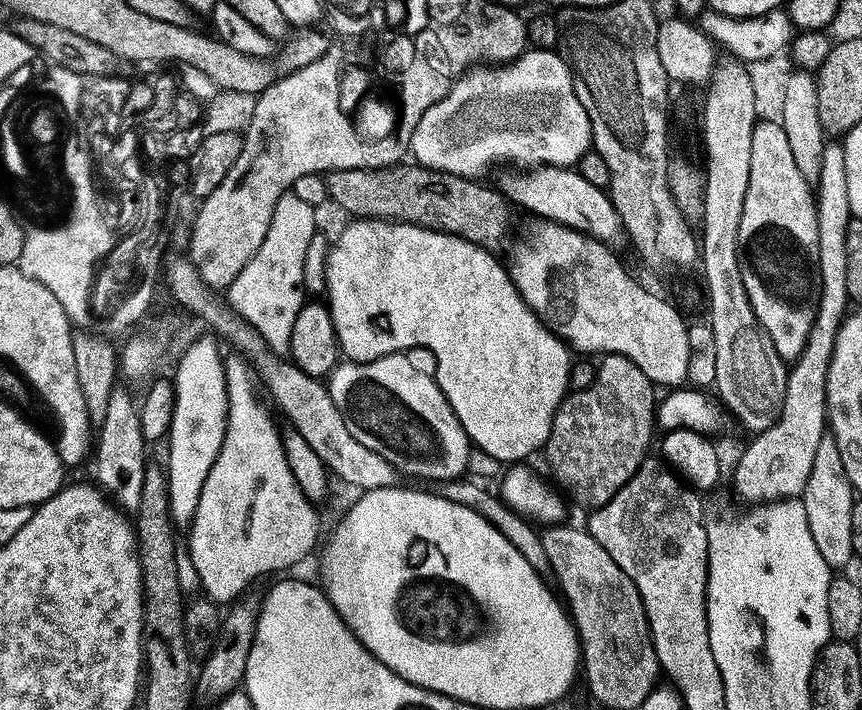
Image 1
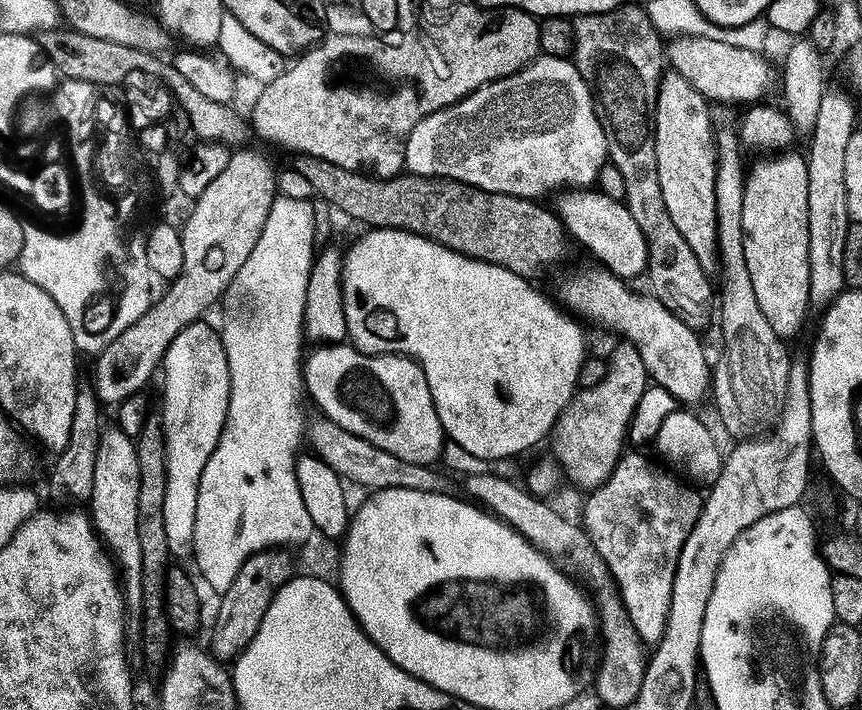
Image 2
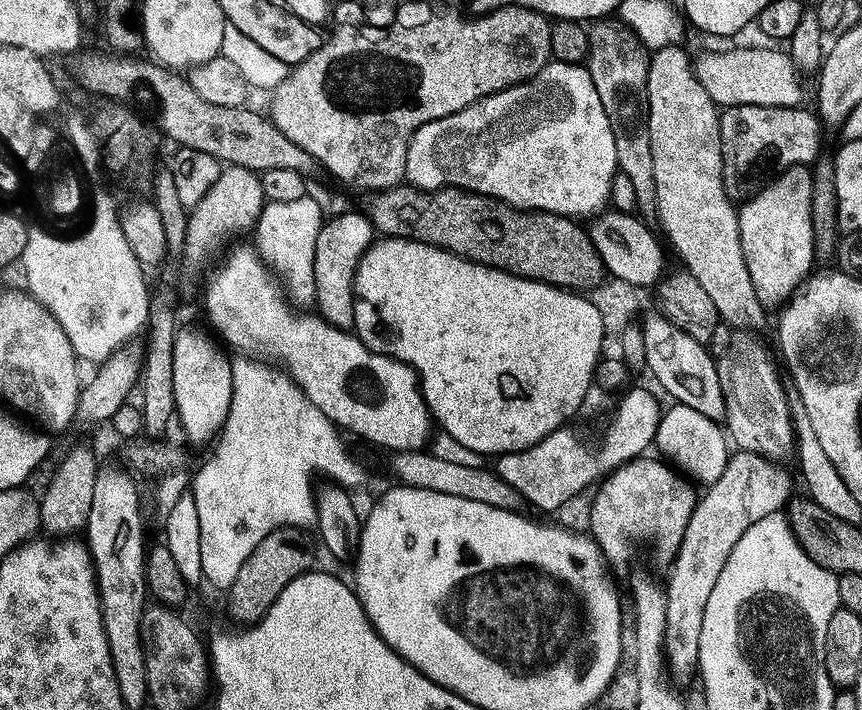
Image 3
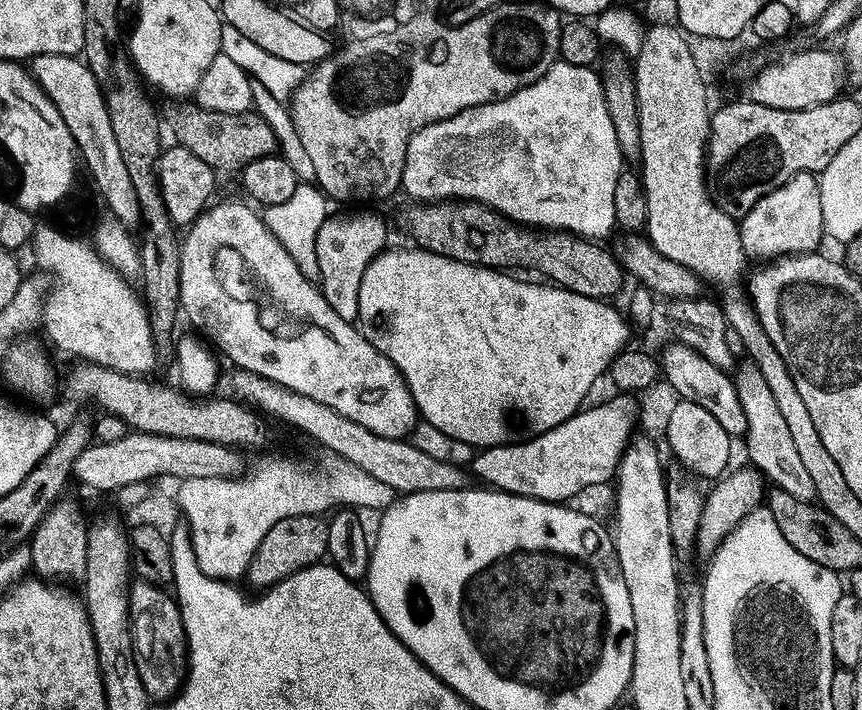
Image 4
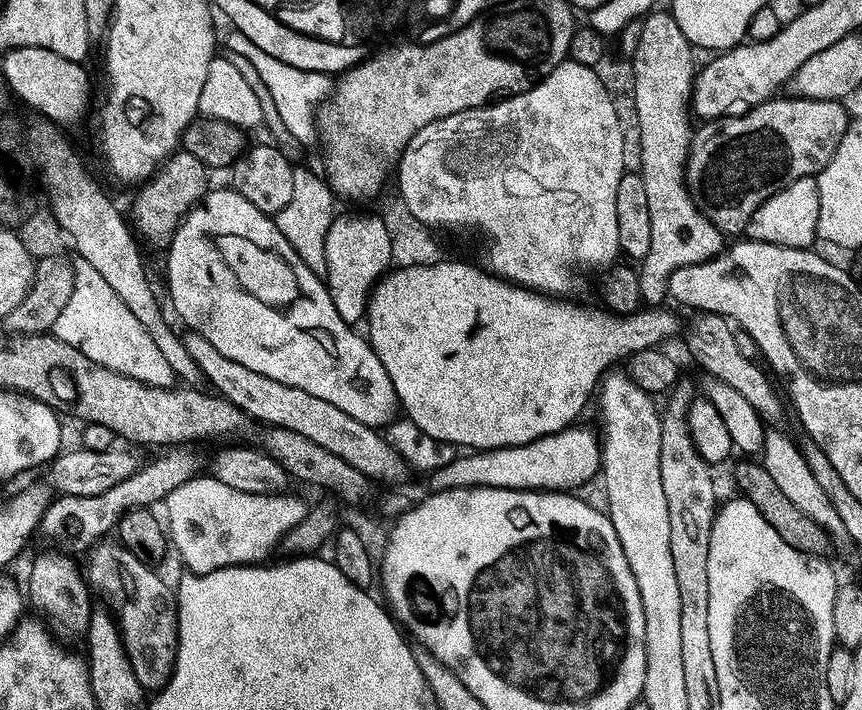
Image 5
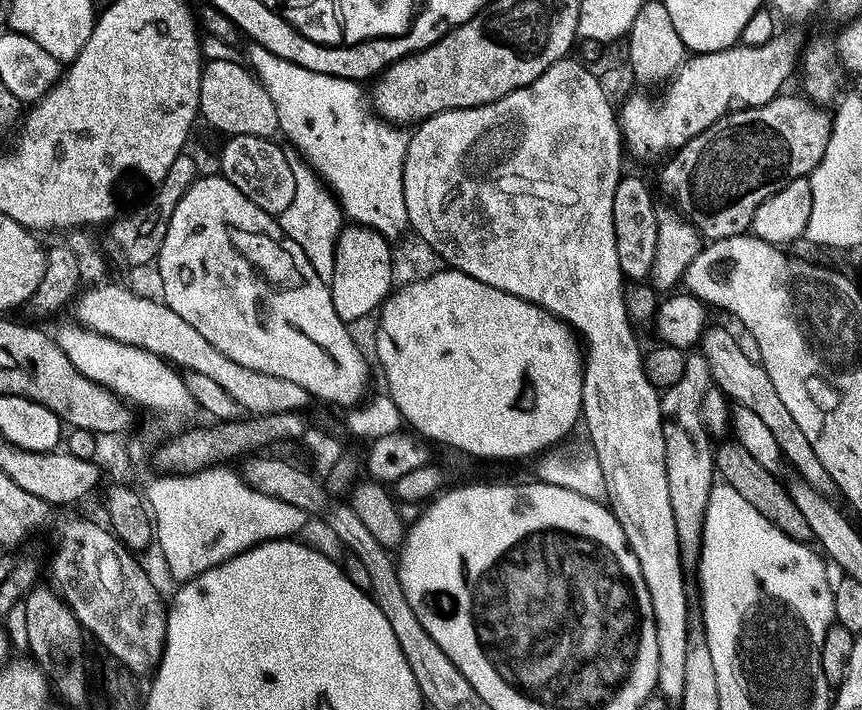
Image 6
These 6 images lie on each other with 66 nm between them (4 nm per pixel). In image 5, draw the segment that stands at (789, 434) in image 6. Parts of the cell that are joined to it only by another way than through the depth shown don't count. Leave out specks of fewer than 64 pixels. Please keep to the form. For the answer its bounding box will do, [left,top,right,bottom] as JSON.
[682,312,786,425]

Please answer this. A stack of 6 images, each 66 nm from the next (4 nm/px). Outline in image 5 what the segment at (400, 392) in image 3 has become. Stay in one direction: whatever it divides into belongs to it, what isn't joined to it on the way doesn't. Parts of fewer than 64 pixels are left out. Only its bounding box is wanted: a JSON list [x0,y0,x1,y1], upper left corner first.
[166,188,398,429]

